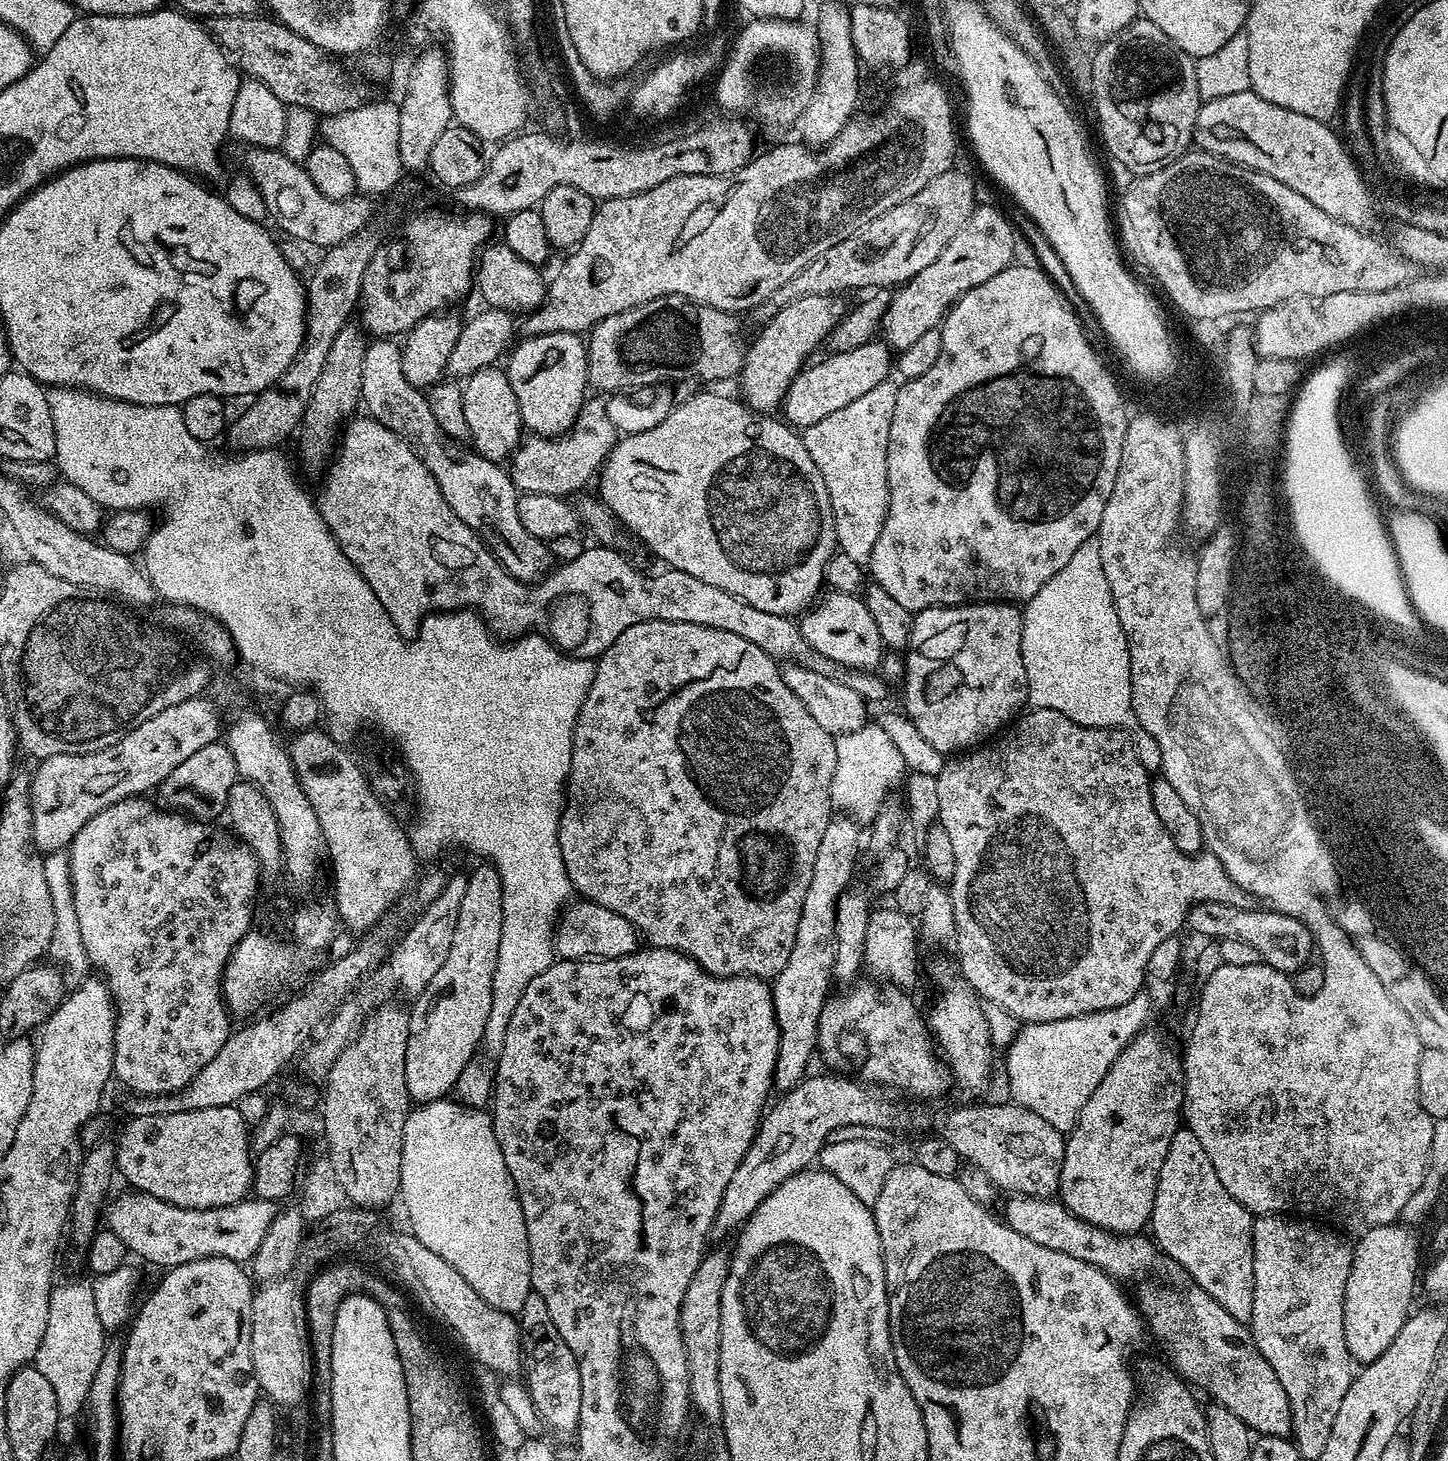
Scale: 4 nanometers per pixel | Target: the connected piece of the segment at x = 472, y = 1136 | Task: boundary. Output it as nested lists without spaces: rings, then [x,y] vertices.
[[[452,1098],[432,1100],[428,1104],[413,1107],[404,1127],[402,1146],[402,1170],[400,1191],[408,1198],[412,1220],[426,1250],[434,1250],[454,1270],[465,1274],[472,1272],[504,1272],[504,1284],[508,1288],[531,1289],[530,1254],[526,1238],[526,1218],[518,1202],[510,1170],[506,1170],[506,1158],[494,1138],[492,1117],[487,1111],[467,1108]]]

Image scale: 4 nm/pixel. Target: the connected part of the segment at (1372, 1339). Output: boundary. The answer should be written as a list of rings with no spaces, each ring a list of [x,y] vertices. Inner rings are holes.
[[[1397,1222],[1371,1228],[1355,1241],[1352,1249],[1352,1265],[1350,1266],[1350,1278],[1346,1278],[1346,1298],[1344,1299],[1344,1333],[1346,1334],[1346,1346],[1350,1350],[1353,1361],[1361,1365],[1369,1364],[1376,1360],[1394,1342],[1398,1330],[1408,1320],[1413,1311],[1412,1295],[1418,1288],[1418,1276],[1416,1280],[1416,1251],[1420,1244],[1411,1227]]]

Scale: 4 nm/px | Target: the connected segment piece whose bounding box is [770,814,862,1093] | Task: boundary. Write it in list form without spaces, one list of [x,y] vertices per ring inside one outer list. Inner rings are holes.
[[[837,815],[828,821],[826,834],[822,834],[822,843],[818,845],[818,858],[814,858],[814,878],[810,878],[810,890],[806,890],[806,902],[802,904],[802,918],[798,920],[798,938],[794,940],[794,950],[790,950],[790,958],[780,975],[771,981],[772,1001],[778,1022],[780,1037],[778,1038],[778,1058],[776,1069],[772,1075],[772,1083],[781,1093],[795,1088],[805,1079],[809,1071],[808,1063],[812,1055],[817,1055],[818,1022],[824,1009],[824,1001],[829,999],[828,980],[832,976],[832,963],[836,953],[836,903],[841,894],[849,887],[852,871],[856,868],[856,855],[860,852],[861,825],[847,815]]]

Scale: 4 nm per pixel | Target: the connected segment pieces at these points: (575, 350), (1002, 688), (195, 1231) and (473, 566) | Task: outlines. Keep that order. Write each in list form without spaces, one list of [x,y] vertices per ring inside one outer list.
[[[574,332],[546,333],[521,339],[519,343],[507,353],[506,373],[518,398],[523,427],[537,436],[569,432],[584,405],[584,391],[590,388],[587,343]]]
[[[973,602],[923,608],[915,613],[914,634],[908,640],[906,671],[902,677],[902,708],[930,746],[945,756],[979,747],[1019,715],[1028,699],[1026,666],[1022,666],[1023,629],[1021,609],[1008,602]]]
[[[127,1191],[107,1201],[102,1212],[103,1223],[122,1238],[133,1257],[141,1256],[146,1263],[157,1264],[160,1270],[215,1256],[237,1262],[251,1261],[278,1211],[275,1200],[245,1198],[217,1208],[183,1208],[144,1192]]]
[[[356,419],[347,421],[342,432],[344,449],[341,452],[339,449],[327,465],[328,481],[324,484],[324,497],[319,497],[318,507],[342,554],[346,554],[346,558],[350,558],[362,578],[366,578],[370,590],[374,590],[378,602],[382,602],[384,611],[392,619],[401,636],[415,637],[429,610],[475,610],[483,614],[484,621],[494,636],[502,640],[519,639],[534,632],[532,620],[536,620],[536,616],[544,616],[540,608],[544,608],[548,600],[556,596],[556,592],[564,592],[564,588],[580,588],[580,592],[592,590],[594,596],[594,592],[608,590],[608,600],[612,600],[612,594],[616,594],[618,612],[624,612],[622,620],[627,629],[638,622],[658,620],[685,626],[700,624],[707,628],[726,630],[753,642],[777,661],[795,662],[806,670],[812,670],[814,674],[834,678],[858,695],[862,692],[880,692],[887,695],[887,683],[877,673],[867,669],[842,667],[840,663],[814,650],[791,617],[760,610],[728,591],[719,590],[692,574],[686,574],[685,571],[668,568],[654,576],[644,574],[636,570],[615,547],[599,544],[585,547],[578,558],[557,565],[544,577],[540,582],[544,592],[531,592],[531,585],[510,575],[496,561],[495,554],[488,549],[479,534],[466,526],[466,522],[462,522],[462,518],[458,518],[454,510],[450,510],[446,498],[442,498],[438,482],[430,474],[430,470],[426,470],[413,445],[406,443],[391,427],[387,428],[376,420]]]

